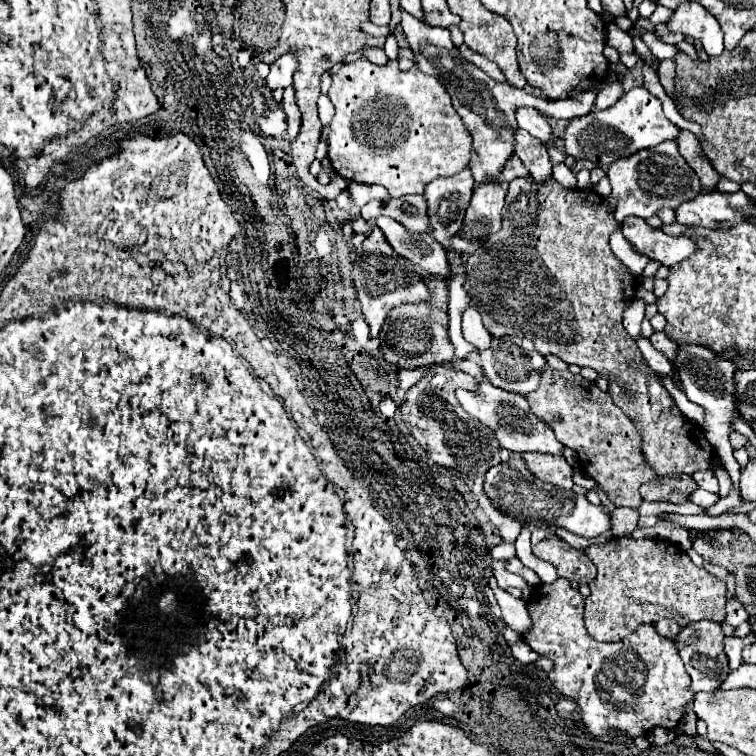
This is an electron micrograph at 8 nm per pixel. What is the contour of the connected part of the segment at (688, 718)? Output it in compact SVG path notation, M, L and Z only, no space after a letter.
M691 700L686 707L686 712L682 714L682 718L680 718L680 722L678 722L680 728L682 728L682 732L686 732L688 736L696 734L696 722L698 722L698 716L696 716L693 707L693 700Z

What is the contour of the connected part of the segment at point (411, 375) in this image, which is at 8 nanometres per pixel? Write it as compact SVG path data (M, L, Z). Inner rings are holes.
M426 366L424 370L422 370L422 368L420 368L420 370L418 370L418 368L416 368L416 370L400 370L400 372L398 372L398 386L400 386L402 390L408 390L408 388L414 386L430 368L434 368L434 366Z

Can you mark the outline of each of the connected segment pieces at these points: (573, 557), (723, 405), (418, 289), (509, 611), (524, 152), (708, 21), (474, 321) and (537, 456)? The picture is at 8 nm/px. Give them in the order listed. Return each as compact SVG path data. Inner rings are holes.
M544 538L534 546L534 554L558 568L558 576L588 584L596 576L596 566L584 550L576 550L560 538Z
M690 344L678 346L674 364L676 364L678 376L682 380L682 386L688 388L688 400L700 404L706 410L706 420L702 424L704 436L714 446L716 456L722 458L724 468L728 470L728 474L732 478L732 490L730 490L730 494L724 496L724 498L720 498L712 507L706 508L705 514L717 516L724 514L724 512L730 512L734 506L740 506L742 504L740 486L738 486L738 482L740 482L740 464L734 460L734 456L732 456L734 448L728 442L728 436L732 432L730 424L736 418L736 404L734 404L734 398L732 398L732 372L736 372L738 368L732 362L716 356L712 350L708 350L704 346L690 346ZM726 380L728 380L728 394L726 394Z
M370 222L372 232L362 244L362 262L352 266L352 280L358 292L358 302L362 308L362 314L366 316L366 322L370 324L370 334L376 338L382 330L382 324L388 316L388 312L400 304L420 304L430 300L428 286L422 280L422 274L414 274L414 266L410 260L398 256L394 248L388 244L382 232L378 232L378 226Z
M492 578L490 582L490 588L494 590L494 596L496 596L496 602L498 606L502 608L502 620L506 622L508 628L512 628L514 632L518 632L520 636L532 628L532 620L530 620L530 614L526 610L526 602L524 600L518 600L514 596L510 596L508 592L500 590L496 580Z
M524 130L516 132L516 156L524 162L524 166L538 184L546 182L552 176L554 164L550 160L548 150L540 140L536 140L532 134Z
M682 2L666 26L672 32L682 32L684 36L700 40L708 56L720 56L724 52L724 32L718 20L698 2Z
M472 304L462 314L462 332L464 332L464 338L470 344L474 344L478 350L486 350L492 340L492 336L488 334L488 330L484 328L484 324L480 320L480 312L476 308L472 308Z
M526 452L526 454L522 454L522 458L526 460L528 468L532 470L532 474L538 480L550 482L550 484L566 488L566 490L570 490L574 486L574 482L572 482L574 468L566 462L566 458L562 454L554 456L554 454Z

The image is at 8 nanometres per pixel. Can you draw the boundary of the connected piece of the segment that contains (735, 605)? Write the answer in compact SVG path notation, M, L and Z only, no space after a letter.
M730 598L726 602L726 622L736 628L746 620L748 620L748 612L744 610L744 604L738 598Z

